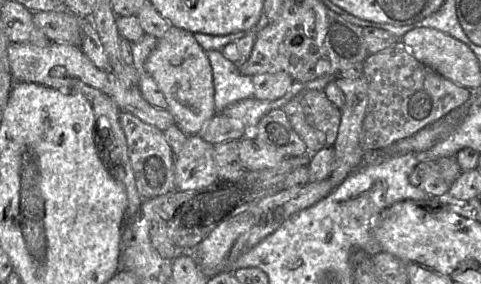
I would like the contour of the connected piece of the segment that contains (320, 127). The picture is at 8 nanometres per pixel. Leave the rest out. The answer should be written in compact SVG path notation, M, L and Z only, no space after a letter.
M323 91L300 92L282 110L306 144L309 153L333 147L338 135L341 113Z

